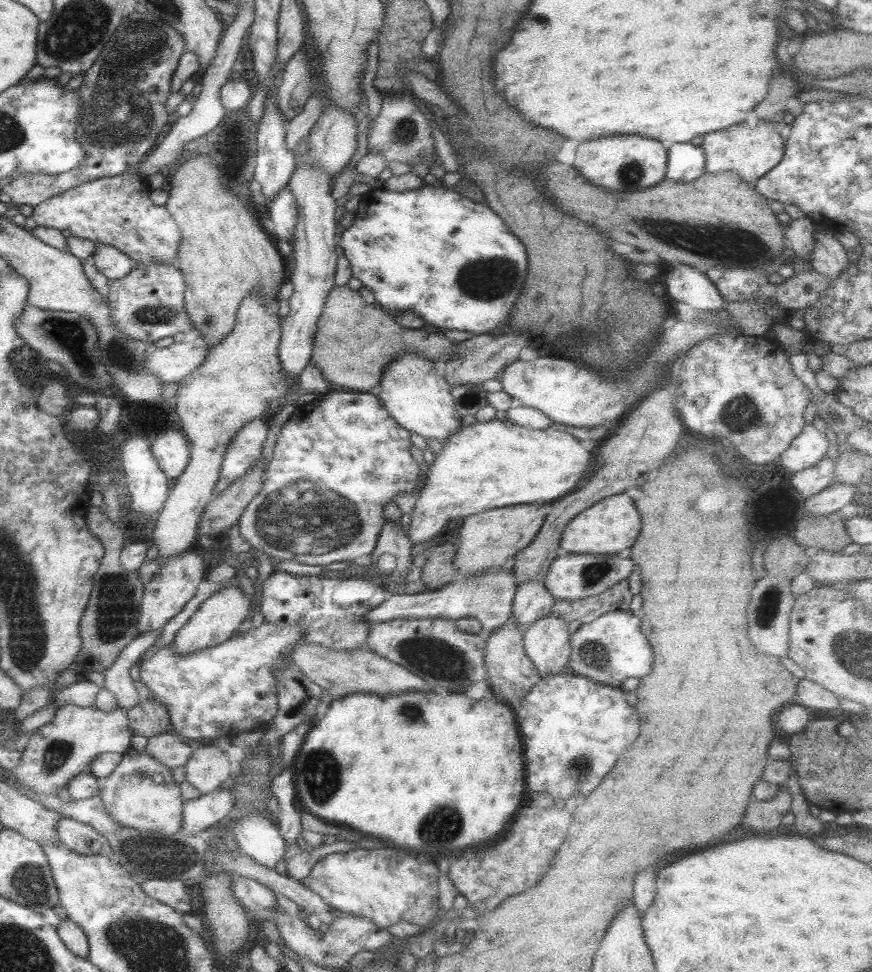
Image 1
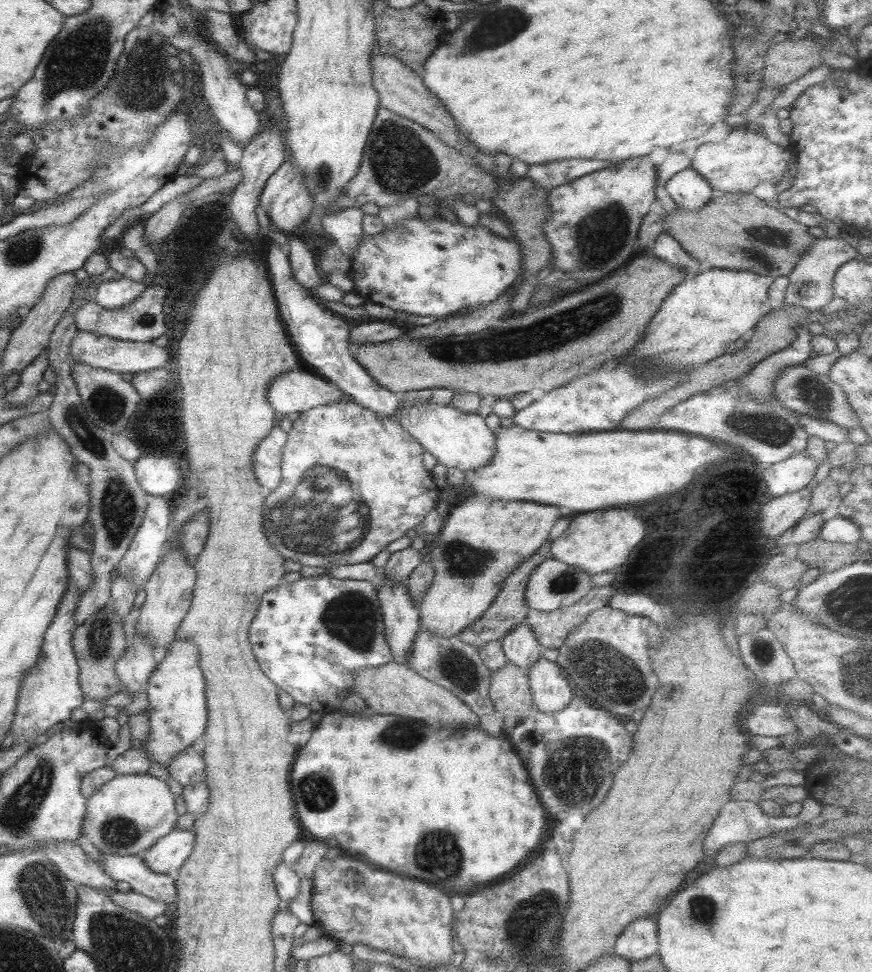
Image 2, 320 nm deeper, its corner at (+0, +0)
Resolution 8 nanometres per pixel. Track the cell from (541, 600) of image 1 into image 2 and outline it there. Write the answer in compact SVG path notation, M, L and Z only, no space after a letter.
M524 621L514 626L498 642L506 662L514 664L517 668L525 669L525 671L537 662L543 651Z

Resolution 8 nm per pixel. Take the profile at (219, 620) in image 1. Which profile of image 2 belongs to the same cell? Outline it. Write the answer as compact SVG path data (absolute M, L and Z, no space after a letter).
M174 640L161 663L157 664L146 682L149 732L146 737L148 760L166 767L179 752L191 747L204 733L206 704L204 680L197 664L196 650L188 640Z

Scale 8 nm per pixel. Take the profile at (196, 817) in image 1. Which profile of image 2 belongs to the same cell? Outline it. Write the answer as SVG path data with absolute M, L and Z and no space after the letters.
M173 828L147 849L147 854L142 857L143 862L155 874L174 875L189 857L194 840L192 830Z

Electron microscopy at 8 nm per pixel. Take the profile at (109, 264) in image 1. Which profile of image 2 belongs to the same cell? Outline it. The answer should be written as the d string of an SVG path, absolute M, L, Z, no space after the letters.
M117 274L113 280L103 282L93 288L92 300L103 310L119 310L135 302L145 288L146 286L142 283L131 281Z

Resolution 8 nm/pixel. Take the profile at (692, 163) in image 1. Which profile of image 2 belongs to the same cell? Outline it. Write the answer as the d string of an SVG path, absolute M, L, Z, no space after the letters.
M690 166L672 175L664 188L676 204L676 208L683 210L697 210L714 196L709 183Z

